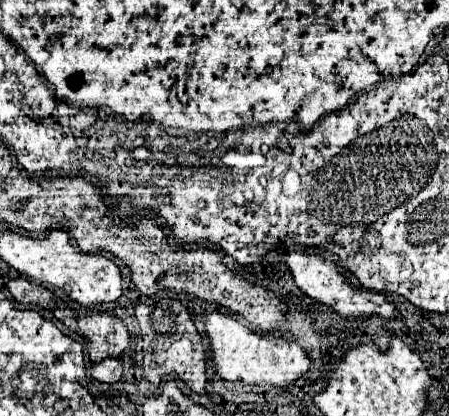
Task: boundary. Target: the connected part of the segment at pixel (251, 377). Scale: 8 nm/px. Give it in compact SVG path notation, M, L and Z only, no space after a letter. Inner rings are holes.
M219 311L211 313L205 321L207 337L213 351L213 369L219 379L231 383L259 385L259 387L291 387L309 369L307 353L285 337L263 337L245 329L231 315Z

